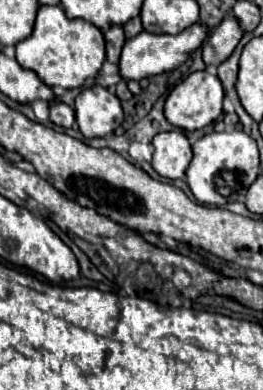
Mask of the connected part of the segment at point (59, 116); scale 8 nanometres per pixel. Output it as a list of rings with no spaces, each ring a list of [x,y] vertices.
[[[51,103],[49,113],[51,113],[51,121],[65,129],[73,127],[73,123],[75,123],[75,111],[65,103]]]

